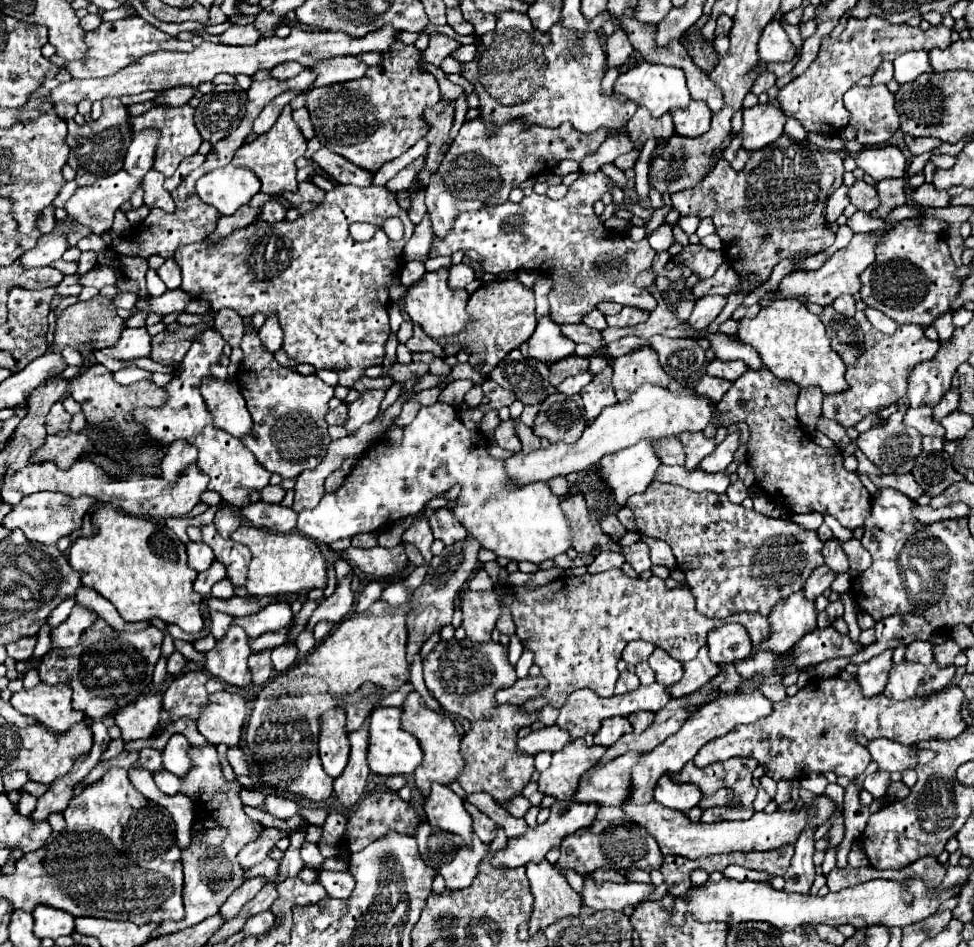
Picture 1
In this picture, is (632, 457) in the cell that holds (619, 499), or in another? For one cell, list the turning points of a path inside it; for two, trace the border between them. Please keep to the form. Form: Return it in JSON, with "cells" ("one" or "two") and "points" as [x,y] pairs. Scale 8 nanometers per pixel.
{"cells":"one","points":[[630,480]]}

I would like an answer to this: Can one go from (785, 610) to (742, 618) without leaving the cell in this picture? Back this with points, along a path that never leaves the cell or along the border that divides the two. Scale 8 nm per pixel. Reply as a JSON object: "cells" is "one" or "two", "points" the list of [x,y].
{"cells":"two","points":[[753,646],[757,646],[757,644],[760,644],[762,641],[765,641],[769,637],[769,625],[767,622],[767,617]]}

